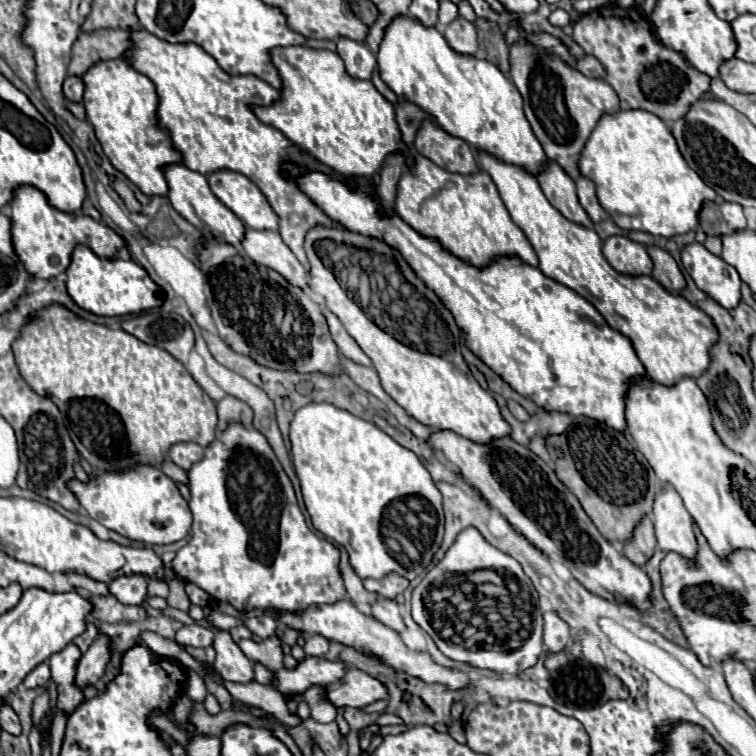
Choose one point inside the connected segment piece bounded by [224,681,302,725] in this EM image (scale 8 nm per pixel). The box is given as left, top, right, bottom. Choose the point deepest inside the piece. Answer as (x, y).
(265, 697)

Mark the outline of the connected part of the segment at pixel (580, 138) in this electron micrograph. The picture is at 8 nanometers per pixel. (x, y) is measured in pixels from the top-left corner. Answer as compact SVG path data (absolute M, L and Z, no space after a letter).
M520 37L510 47L510 77L524 99L524 115L548 159L562 165L570 177L578 177L578 157L602 113L620 109L616 91L604 79L592 79L556 59L550 51Z

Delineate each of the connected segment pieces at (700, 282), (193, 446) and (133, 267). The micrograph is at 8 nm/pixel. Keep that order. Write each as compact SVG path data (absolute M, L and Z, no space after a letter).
M690 243L682 249L682 265L694 279L698 289L710 295L716 303L726 309L734 309L740 303L740 275L724 263L722 257L712 255L704 245Z
M176 443L168 451L168 457L184 471L188 471L192 467L192 463L200 461L202 455L204 455L204 449L198 443Z
M78 245L72 253L72 263L68 267L68 293L76 301L78 307L94 313L94 315L130 315L146 309L160 307L164 301L162 289L148 277L146 269L136 261L124 259L102 259L90 247Z

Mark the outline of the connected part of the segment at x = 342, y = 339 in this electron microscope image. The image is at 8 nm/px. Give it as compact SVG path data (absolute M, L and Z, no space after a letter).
M322 309L322 311L324 311L324 317L326 317L328 327L330 327L330 333L332 333L332 339L334 339L334 343L338 345L340 353L342 353L346 359L354 361L354 363L360 363L360 365L370 367L370 365L372 365L370 357L368 357L368 355L360 349L360 345L348 335L348 331L346 331L344 325L340 323L340 319L336 319L336 315L332 315L328 309Z

